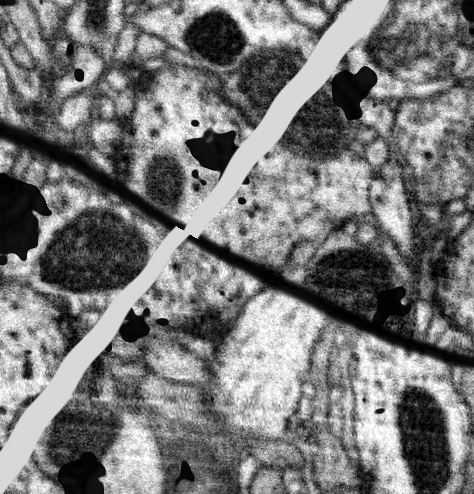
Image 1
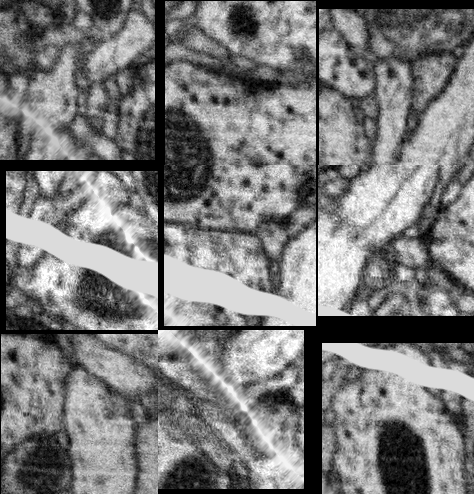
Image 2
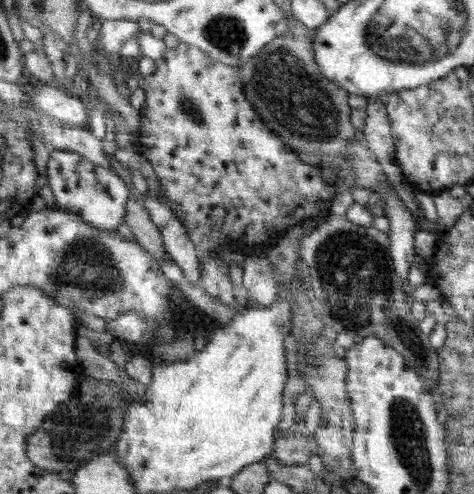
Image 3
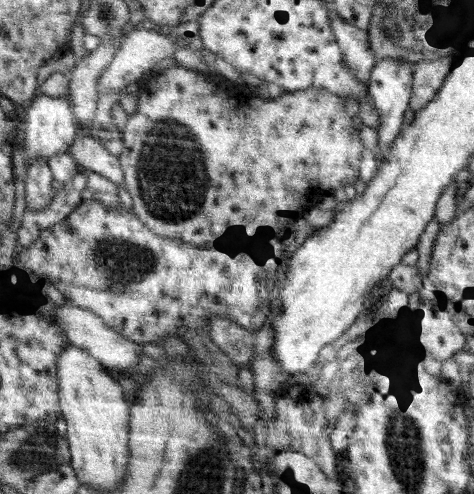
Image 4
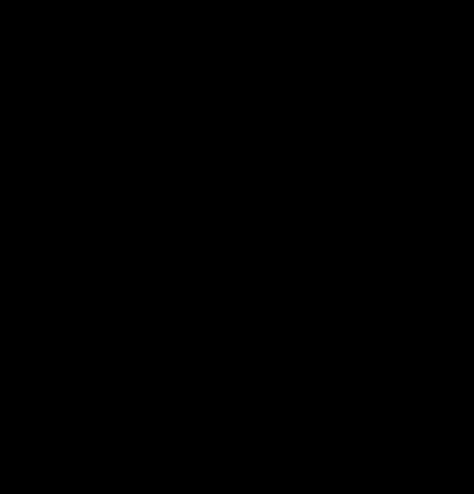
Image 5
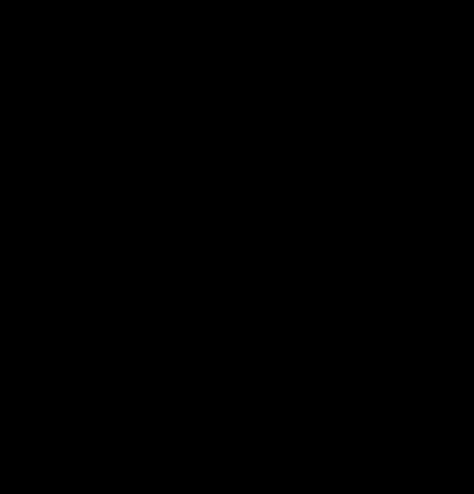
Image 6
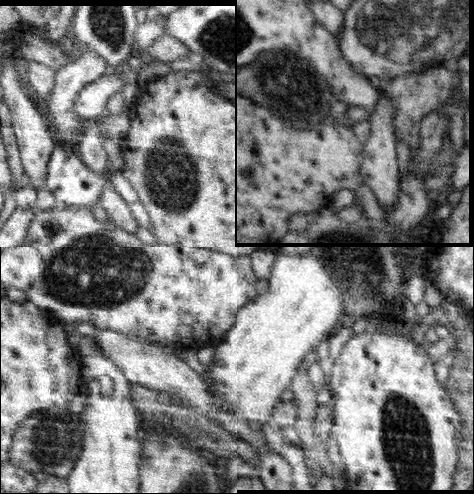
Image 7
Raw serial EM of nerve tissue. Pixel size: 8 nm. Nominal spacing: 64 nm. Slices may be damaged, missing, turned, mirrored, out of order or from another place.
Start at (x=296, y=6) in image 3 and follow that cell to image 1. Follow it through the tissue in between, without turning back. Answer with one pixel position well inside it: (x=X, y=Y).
(x=316, y=18)

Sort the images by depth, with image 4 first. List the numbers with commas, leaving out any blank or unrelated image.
4, 2, 7, 1, 3

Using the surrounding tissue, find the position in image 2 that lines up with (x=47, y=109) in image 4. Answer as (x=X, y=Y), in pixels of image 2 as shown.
(x=45, y=85)

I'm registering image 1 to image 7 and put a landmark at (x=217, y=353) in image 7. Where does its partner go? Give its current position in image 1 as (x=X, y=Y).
(x=232, y=344)

